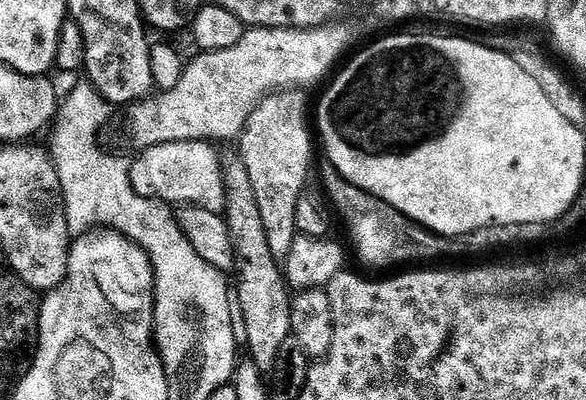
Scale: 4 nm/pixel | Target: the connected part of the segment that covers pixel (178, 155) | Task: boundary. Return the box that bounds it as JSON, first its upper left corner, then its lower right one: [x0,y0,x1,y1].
[131,141,225,212]

